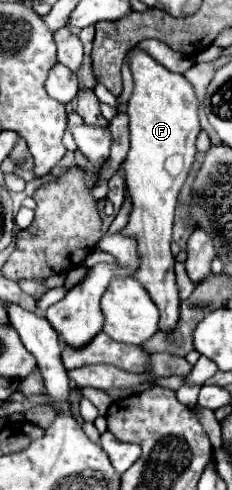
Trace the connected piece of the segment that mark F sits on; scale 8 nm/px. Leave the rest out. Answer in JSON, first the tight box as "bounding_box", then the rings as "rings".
{"bounding_box":[122,47,200,331],"rings":[[[132,47],[126,53],[126,61],[134,77],[134,91],[128,101],[130,151],[122,163],[122,171],[126,177],[132,211],[122,233],[136,241],[140,253],[140,265],[132,277],[140,281],[140,285],[144,285],[144,289],[160,309],[160,331],[172,331],[176,329],[176,321],[180,317],[180,297],[176,293],[174,275],[176,261],[170,253],[172,217],[176,197],[196,157],[194,143],[200,133],[198,101],[192,85],[184,75],[168,71],[166,67],[156,63],[144,49]]]}

